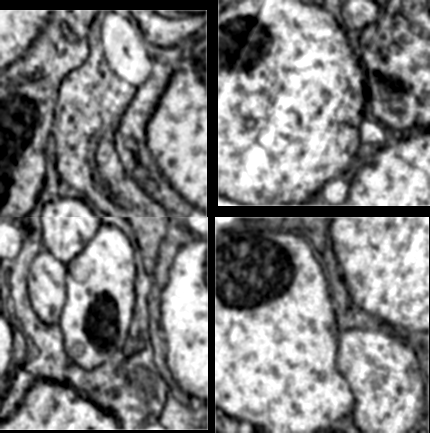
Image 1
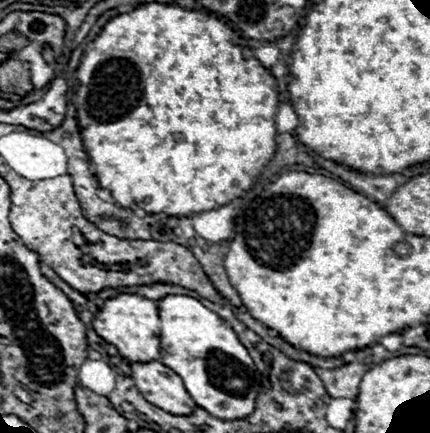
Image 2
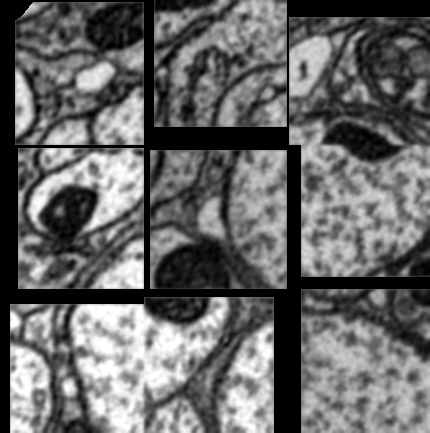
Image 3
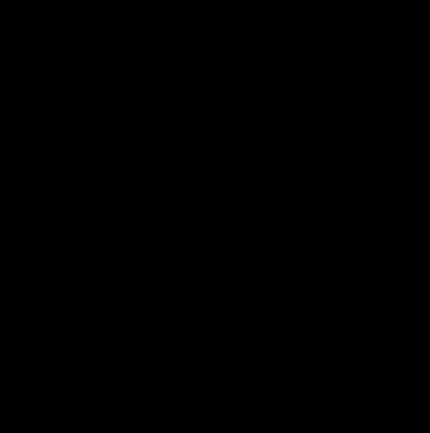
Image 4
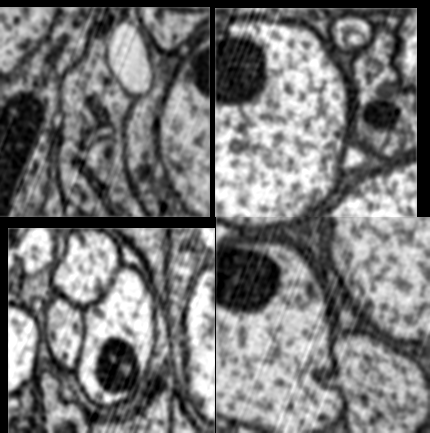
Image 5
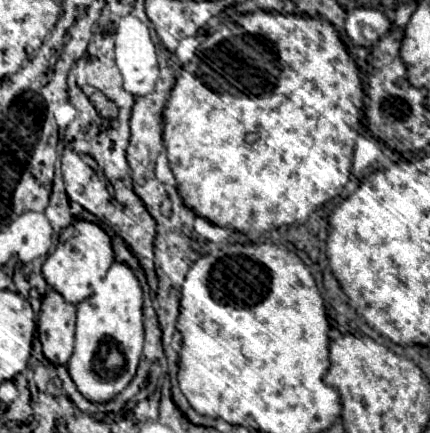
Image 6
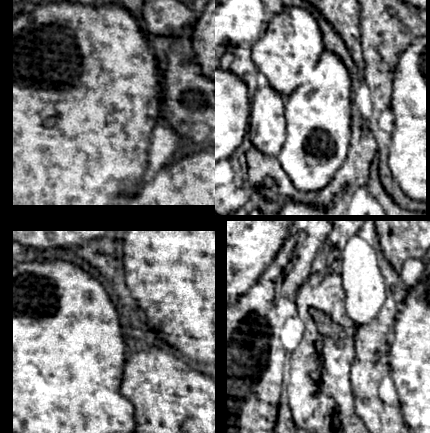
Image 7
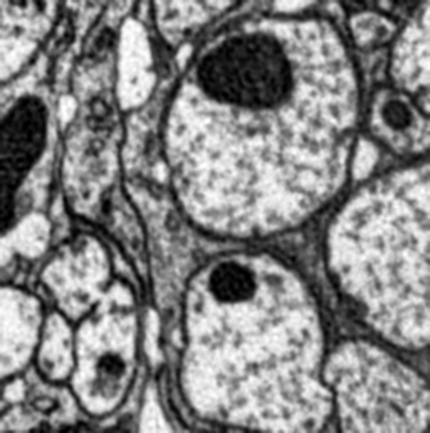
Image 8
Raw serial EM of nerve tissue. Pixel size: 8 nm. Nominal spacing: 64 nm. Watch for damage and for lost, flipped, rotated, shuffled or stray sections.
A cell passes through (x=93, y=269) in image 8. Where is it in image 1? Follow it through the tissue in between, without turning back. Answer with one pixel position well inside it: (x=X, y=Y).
(x=70, y=219)

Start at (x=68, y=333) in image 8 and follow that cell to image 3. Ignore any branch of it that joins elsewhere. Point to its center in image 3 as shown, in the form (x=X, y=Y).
(x=69, y=138)

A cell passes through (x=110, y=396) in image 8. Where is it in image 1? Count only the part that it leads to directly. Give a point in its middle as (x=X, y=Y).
(x=100, y=283)

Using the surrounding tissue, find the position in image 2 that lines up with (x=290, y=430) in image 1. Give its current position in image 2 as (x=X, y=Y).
(x=422, y=309)

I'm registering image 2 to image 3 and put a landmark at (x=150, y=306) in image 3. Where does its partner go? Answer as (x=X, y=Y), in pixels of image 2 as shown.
(x=305, y=254)

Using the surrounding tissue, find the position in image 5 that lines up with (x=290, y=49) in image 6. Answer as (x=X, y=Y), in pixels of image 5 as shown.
(x=277, y=57)

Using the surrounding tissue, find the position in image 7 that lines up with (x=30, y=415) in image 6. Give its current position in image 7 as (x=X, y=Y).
(x=240, y=197)

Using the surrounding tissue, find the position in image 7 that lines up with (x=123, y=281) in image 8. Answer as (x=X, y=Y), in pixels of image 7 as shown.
(x=333, y=63)

